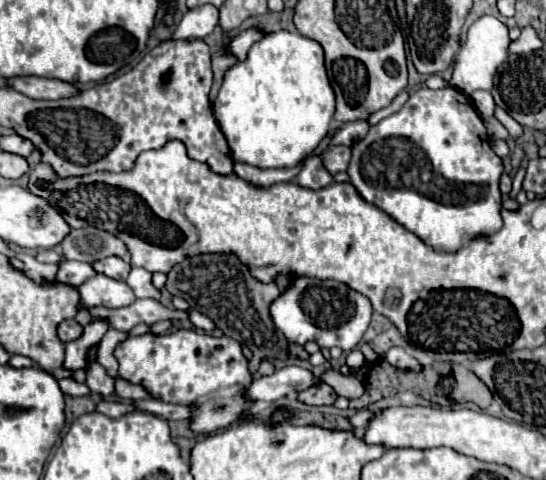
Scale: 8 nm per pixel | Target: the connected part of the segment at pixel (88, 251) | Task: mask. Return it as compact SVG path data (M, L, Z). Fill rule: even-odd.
M98 227L72 229L62 241L62 249L66 259L76 259L84 263L94 263L110 255L118 255L118 257L128 255L126 243L122 239Z

